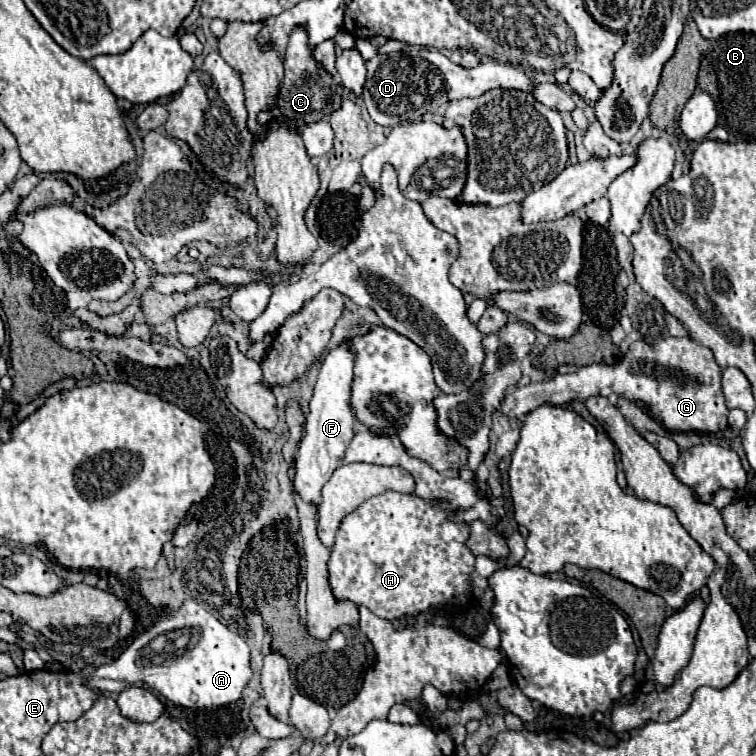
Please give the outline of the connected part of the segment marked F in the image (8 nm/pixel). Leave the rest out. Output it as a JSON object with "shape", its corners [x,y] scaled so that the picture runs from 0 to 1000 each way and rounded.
{"shape":[[[452,452],[426,479],[421,505],[415,511],[415,524],[410,529],[407,553],[405,553],[405,574],[392,598],[392,632],[389,648],[405,664],[421,667],[426,661],[426,646],[437,635],[439,624],[452,614],[455,598],[468,579],[468,548],[463,548],[463,500],[468,500],[468,468],[463,468],[463,458]]]}

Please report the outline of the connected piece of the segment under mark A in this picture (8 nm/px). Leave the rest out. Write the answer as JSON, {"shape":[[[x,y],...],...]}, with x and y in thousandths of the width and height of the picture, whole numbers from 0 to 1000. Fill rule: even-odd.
{"shape":[[[249,794],[243,796],[241,804],[235,804],[228,812],[214,815],[212,820],[204,823],[201,831],[190,833],[180,847],[167,857],[167,862],[138,881],[127,881],[124,889],[114,897],[111,907],[124,910],[124,913],[143,913],[143,915],[161,915],[169,910],[175,902],[193,902],[201,913],[212,915],[220,926],[243,934],[243,937],[288,937],[304,929],[315,929],[320,923],[320,913],[333,897],[333,884],[331,884],[331,857],[328,852],[302,833],[294,823],[288,823],[278,810],[272,810],[262,796]]]}

